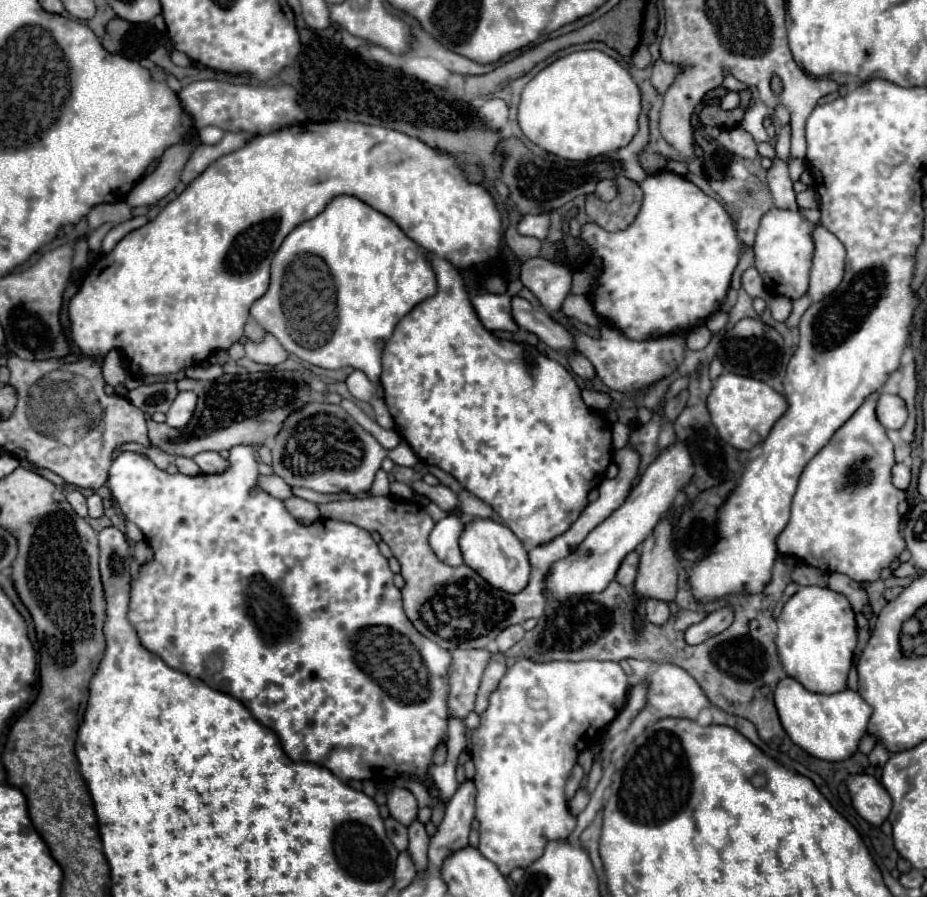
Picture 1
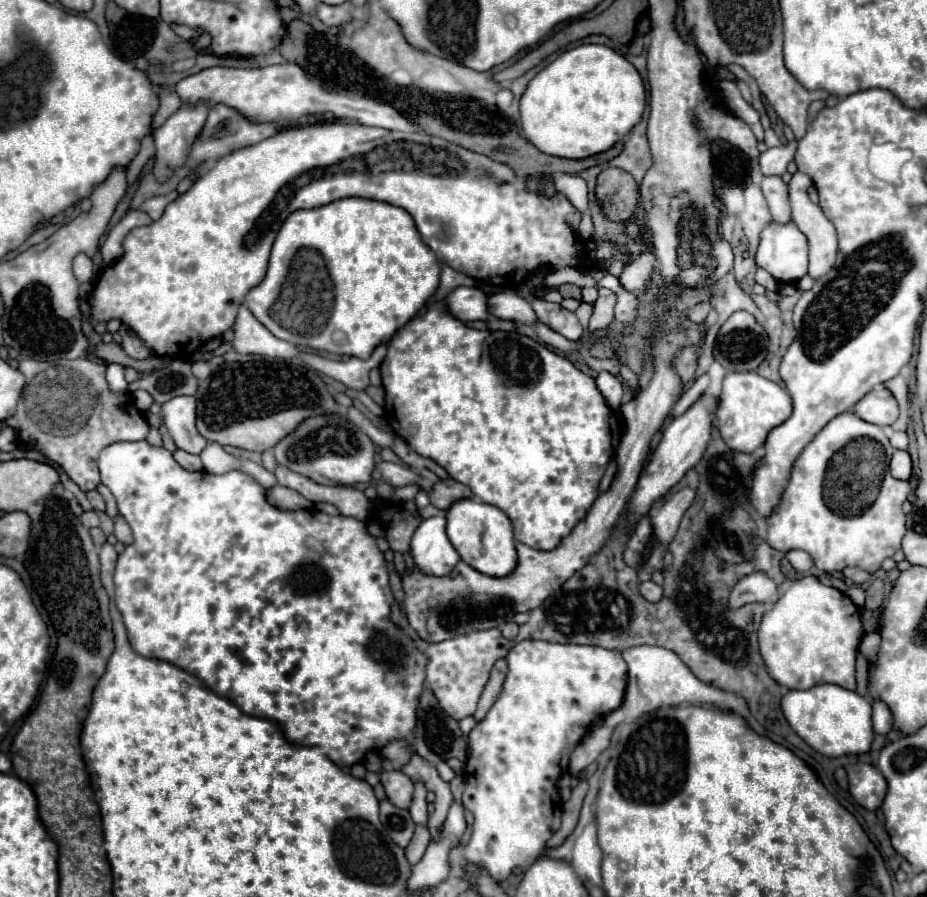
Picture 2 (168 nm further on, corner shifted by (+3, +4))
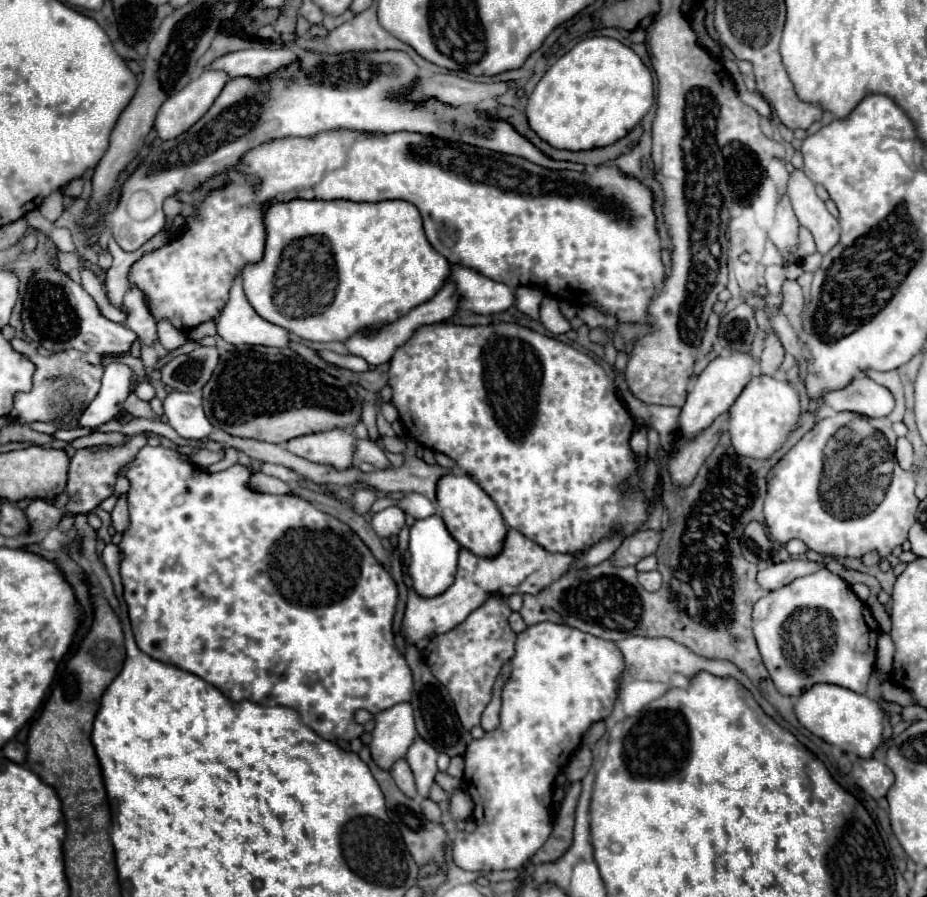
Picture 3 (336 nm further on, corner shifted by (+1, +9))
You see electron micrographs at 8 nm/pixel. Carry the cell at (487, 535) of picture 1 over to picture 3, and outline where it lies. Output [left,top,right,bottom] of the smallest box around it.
[437,474,507,556]

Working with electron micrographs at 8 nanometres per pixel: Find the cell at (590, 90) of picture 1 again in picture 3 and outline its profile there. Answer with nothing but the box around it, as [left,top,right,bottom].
[527,36,653,150]

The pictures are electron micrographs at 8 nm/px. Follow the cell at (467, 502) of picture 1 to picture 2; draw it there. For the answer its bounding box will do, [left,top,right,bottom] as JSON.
[429,479,473,511]

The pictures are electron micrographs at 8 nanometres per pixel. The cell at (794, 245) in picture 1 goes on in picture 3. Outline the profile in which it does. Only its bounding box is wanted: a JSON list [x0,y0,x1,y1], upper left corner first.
[799,228,815,258]

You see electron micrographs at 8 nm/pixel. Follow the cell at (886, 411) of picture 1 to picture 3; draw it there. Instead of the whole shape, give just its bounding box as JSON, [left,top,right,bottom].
[823,374,895,418]

